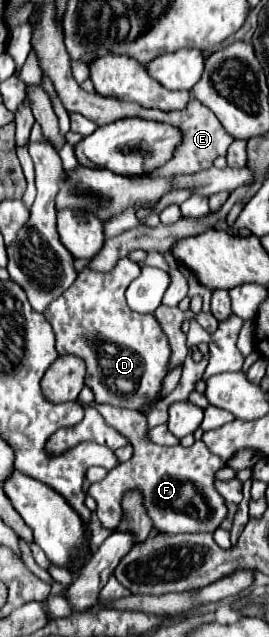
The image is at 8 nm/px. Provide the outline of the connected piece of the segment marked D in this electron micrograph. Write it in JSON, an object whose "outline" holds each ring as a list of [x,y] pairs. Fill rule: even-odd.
{"outline":[[[128,258],[118,260],[110,272],[84,268],[70,290],[44,314],[54,328],[58,354],[72,354],[86,362],[84,384],[94,392],[94,400],[134,410],[156,404],[170,364],[170,344],[154,314],[138,314],[126,304],[124,290],[138,274],[140,266]]]}

